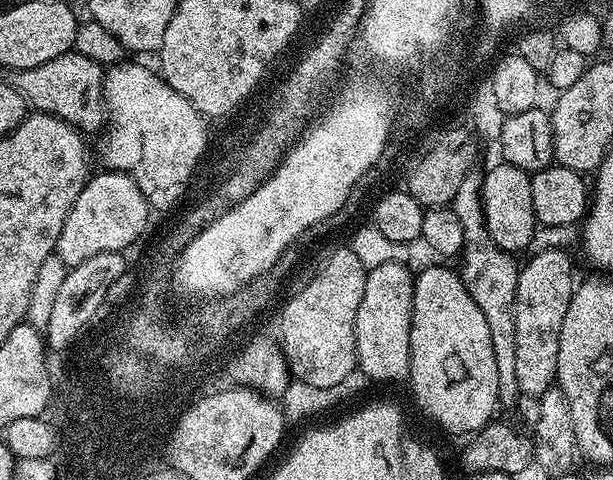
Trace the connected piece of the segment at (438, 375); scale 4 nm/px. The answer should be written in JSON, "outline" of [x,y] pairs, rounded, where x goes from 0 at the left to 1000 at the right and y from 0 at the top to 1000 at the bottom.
{"outline":[[[698,558],[692,569],[680,573],[675,583],[675,613],[672,615],[672,677],[669,679],[669,754],[666,756],[664,790],[672,792],[672,825],[679,842],[713,883],[731,900],[763,900],[775,904],[794,883],[804,881],[809,858],[809,842],[817,840],[816,815],[812,813],[812,754],[806,746],[806,713],[799,704],[799,679],[793,679],[793,660],[786,646],[780,646],[780,629],[767,621],[757,585],[750,581],[749,565],[731,558]]]}

